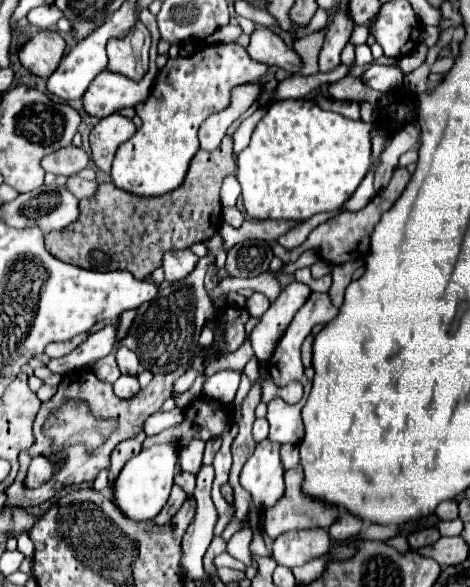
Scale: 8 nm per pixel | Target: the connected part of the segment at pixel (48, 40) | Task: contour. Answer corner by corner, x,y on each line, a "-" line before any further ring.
55,30
37,32
21,50
19,60
31,74
49,78
59,66
65,52
65,40

